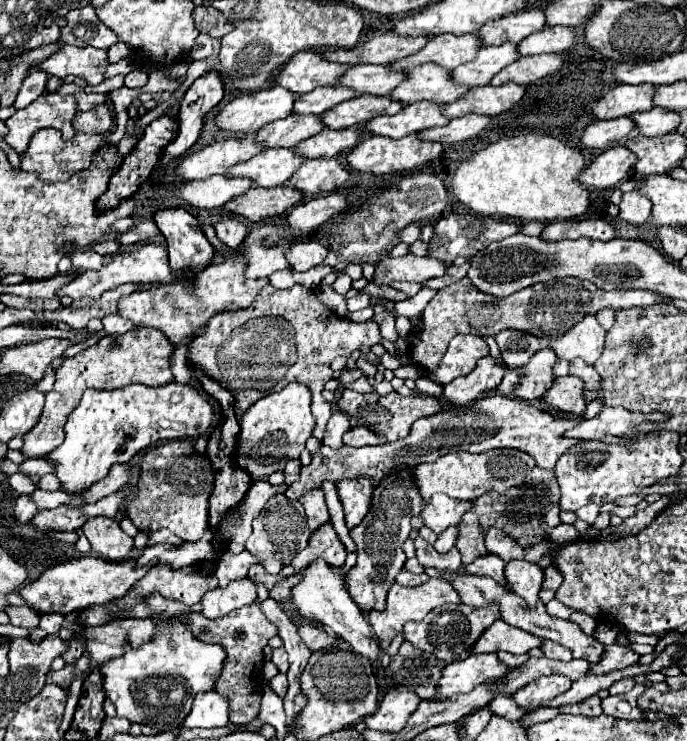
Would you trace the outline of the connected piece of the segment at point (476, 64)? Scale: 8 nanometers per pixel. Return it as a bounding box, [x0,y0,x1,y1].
[451,43,521,87]

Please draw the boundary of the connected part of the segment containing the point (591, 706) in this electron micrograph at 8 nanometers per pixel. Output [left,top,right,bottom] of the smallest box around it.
[559,695,601,717]

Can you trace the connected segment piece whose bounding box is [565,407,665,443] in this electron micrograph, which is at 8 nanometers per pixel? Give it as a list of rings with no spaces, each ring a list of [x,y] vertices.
[[[603,407],[603,411],[597,417],[589,419],[589,421],[579,421],[579,425],[565,431],[565,437],[581,439],[581,441],[597,439],[597,441],[617,443],[619,437],[635,433],[635,427],[639,423],[643,423],[643,421],[659,423],[663,419],[665,419],[665,415],[661,415],[661,413],[643,415],[643,413],[631,413],[623,407]]]

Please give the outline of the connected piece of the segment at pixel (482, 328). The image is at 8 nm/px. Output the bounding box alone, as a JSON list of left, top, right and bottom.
[411,277,665,371]

